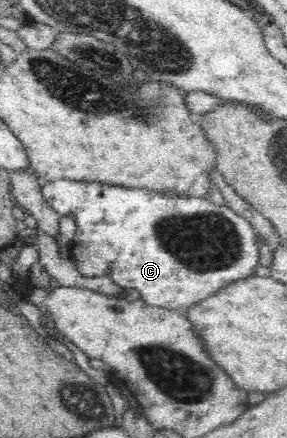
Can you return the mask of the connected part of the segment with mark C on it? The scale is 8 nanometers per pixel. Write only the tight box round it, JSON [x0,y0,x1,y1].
[41,180,260,310]

